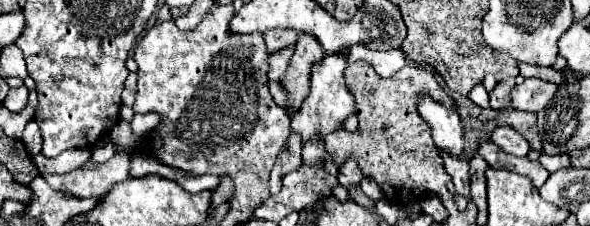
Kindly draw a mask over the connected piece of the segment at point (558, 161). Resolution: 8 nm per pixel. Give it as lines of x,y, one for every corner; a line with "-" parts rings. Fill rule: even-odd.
541,153
541,157
539,157
539,163
549,171
549,173
555,173
555,171
559,171
559,169
565,169
569,163
569,157
563,153
563,155
545,155
545,153

